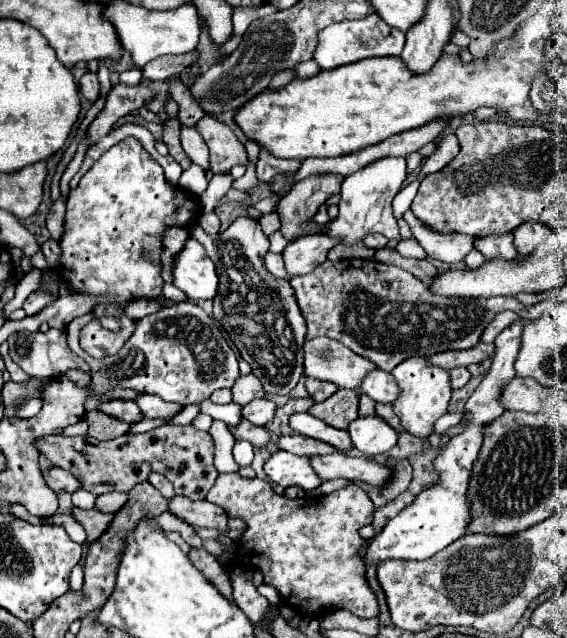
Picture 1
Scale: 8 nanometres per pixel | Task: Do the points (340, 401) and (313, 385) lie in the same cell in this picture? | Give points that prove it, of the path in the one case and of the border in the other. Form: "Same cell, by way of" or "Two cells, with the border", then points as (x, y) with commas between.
Two cells, with the border (315, 402), (325, 401), (326, 399), (328, 399), (328, 397), (331, 397), (334, 393), (336, 393), (336, 391), (338, 391), (339, 388)

